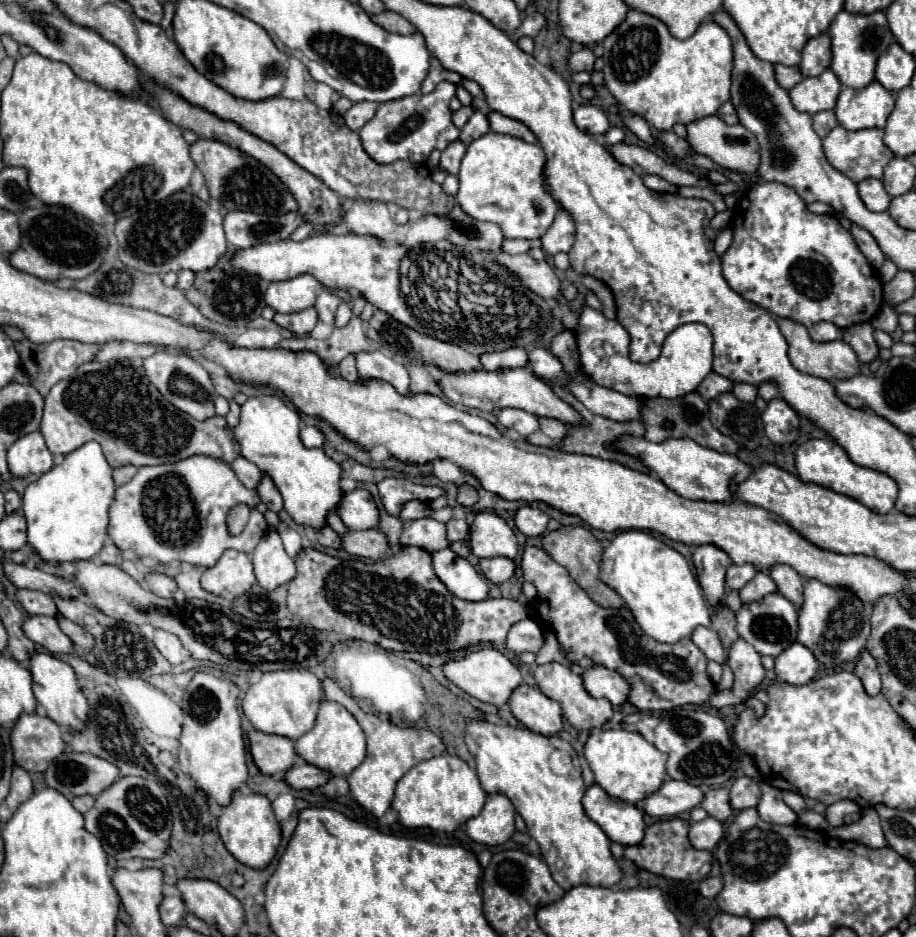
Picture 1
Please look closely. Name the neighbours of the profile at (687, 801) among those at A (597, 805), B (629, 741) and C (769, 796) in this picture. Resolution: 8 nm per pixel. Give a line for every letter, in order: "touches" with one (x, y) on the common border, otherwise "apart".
A: touches (639, 808)
B: touches (652, 792)
C: apart

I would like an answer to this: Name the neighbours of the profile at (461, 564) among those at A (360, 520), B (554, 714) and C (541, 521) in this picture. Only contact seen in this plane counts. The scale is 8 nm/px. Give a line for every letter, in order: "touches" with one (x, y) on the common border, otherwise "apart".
A: apart
B: apart
C: apart

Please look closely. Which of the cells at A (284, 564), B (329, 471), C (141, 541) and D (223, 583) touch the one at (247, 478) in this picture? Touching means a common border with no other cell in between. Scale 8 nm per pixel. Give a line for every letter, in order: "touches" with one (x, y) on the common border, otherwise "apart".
A: apart
B: touches (252, 463)
C: touches (239, 479)
D: apart

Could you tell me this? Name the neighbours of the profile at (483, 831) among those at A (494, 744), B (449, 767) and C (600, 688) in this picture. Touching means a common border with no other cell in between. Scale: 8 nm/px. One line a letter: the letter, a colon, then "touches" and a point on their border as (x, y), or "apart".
A: touches (507, 798)
B: touches (477, 813)
C: apart

